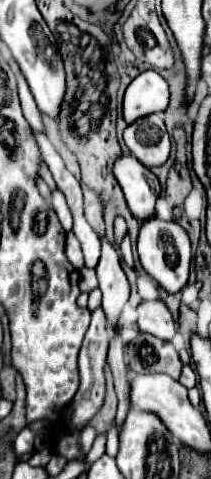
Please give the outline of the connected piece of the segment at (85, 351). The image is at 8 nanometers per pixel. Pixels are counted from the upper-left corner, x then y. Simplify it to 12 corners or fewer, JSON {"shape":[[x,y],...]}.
{"shape":[[102,306],[80,348],[80,388],[72,402],[76,430],[104,400],[110,334]]}

